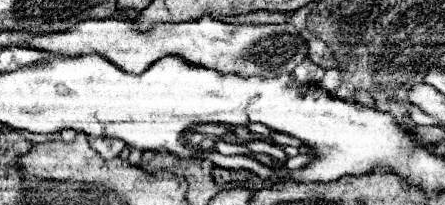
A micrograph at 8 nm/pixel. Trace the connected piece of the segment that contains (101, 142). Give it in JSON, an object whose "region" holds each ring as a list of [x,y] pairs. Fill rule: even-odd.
{"region":[[[88,137],[88,141],[106,159],[116,157],[122,151],[122,147],[124,147],[124,143],[118,141],[118,139],[94,139],[94,137]]]}

